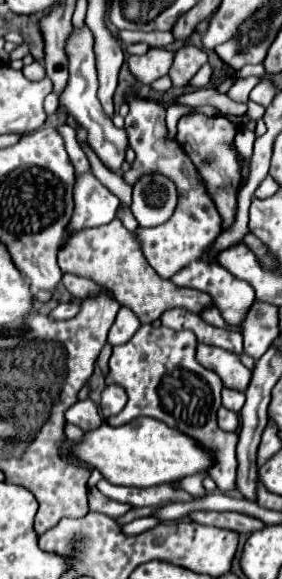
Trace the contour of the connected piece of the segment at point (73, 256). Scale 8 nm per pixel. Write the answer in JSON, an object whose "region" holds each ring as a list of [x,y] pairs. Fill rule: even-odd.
{"region":[[[119,219],[113,221],[113,229],[85,229],[77,231],[65,247],[59,249],[59,267],[79,277],[87,277],[107,289],[111,289],[121,305],[127,305],[135,311],[141,323],[153,323],[165,311],[183,307],[187,311],[199,313],[203,307],[211,305],[209,295],[197,289],[181,289],[171,281],[159,277],[155,269],[147,263],[141,243],[133,233],[129,233]],[[107,253],[113,253],[107,265]]]}

